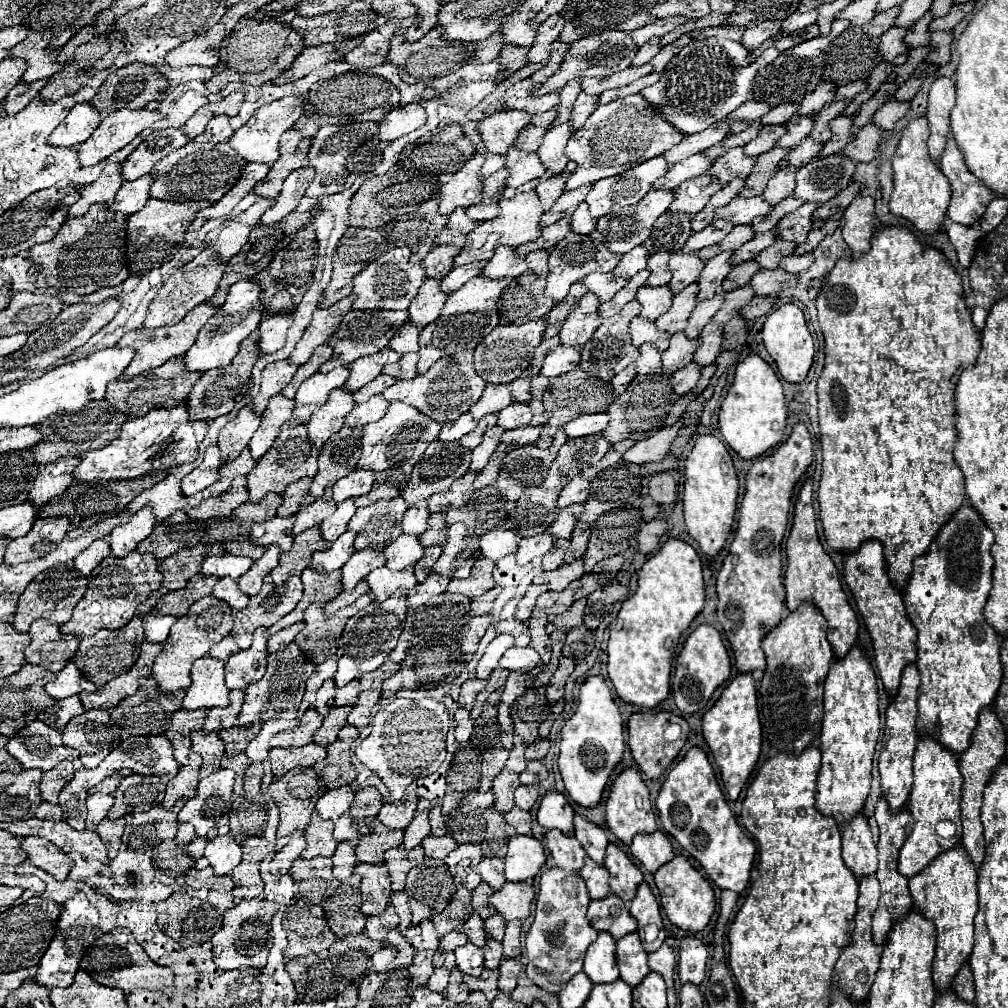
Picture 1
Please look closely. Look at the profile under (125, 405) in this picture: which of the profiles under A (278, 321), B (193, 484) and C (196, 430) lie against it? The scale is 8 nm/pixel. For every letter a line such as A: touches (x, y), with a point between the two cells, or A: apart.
A: apart
B: apart
C: touches (156, 408)

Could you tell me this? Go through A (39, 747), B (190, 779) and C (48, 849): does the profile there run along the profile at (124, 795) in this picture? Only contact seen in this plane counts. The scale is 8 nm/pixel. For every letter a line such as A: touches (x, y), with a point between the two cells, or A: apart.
A: apart
B: touches (163, 798)
C: apart

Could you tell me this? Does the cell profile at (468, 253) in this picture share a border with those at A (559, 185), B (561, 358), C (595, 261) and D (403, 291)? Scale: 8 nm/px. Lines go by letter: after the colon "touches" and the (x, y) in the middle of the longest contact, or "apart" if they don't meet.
A: touches (539, 200)
B: apart
C: apart
D: apart

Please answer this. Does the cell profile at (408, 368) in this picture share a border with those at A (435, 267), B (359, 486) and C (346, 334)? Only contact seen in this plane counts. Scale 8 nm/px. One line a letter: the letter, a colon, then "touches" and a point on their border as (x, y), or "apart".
A: apart
B: apart
C: apart

